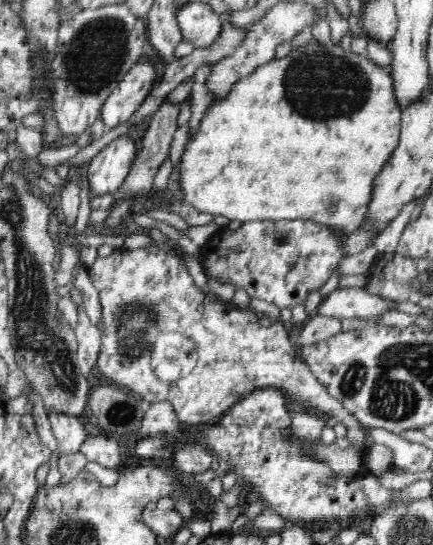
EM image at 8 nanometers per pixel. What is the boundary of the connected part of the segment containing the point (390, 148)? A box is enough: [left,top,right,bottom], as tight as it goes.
[179,41,402,257]

